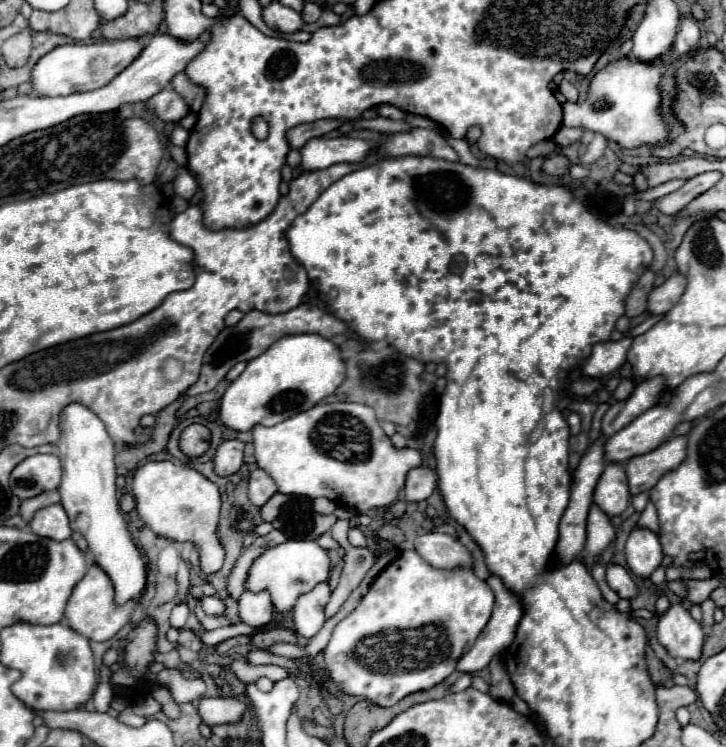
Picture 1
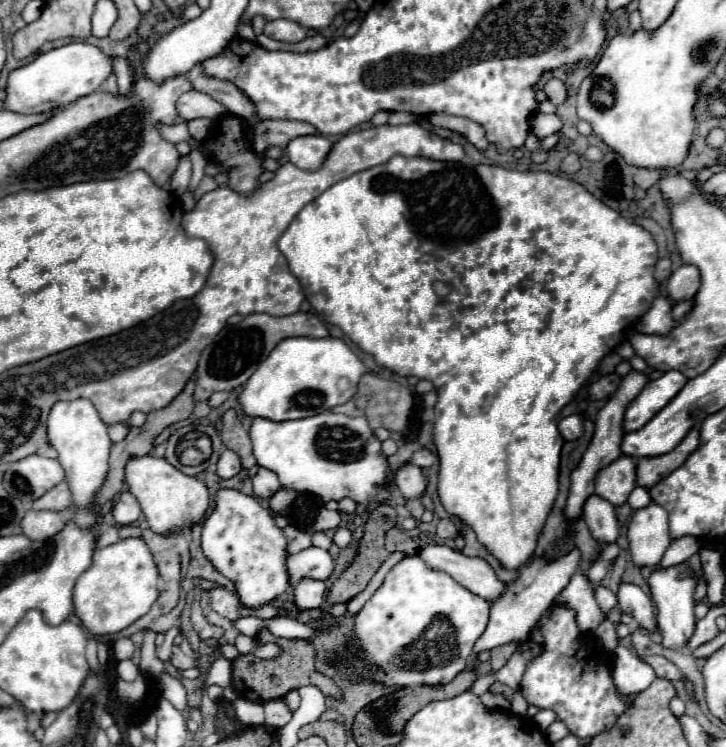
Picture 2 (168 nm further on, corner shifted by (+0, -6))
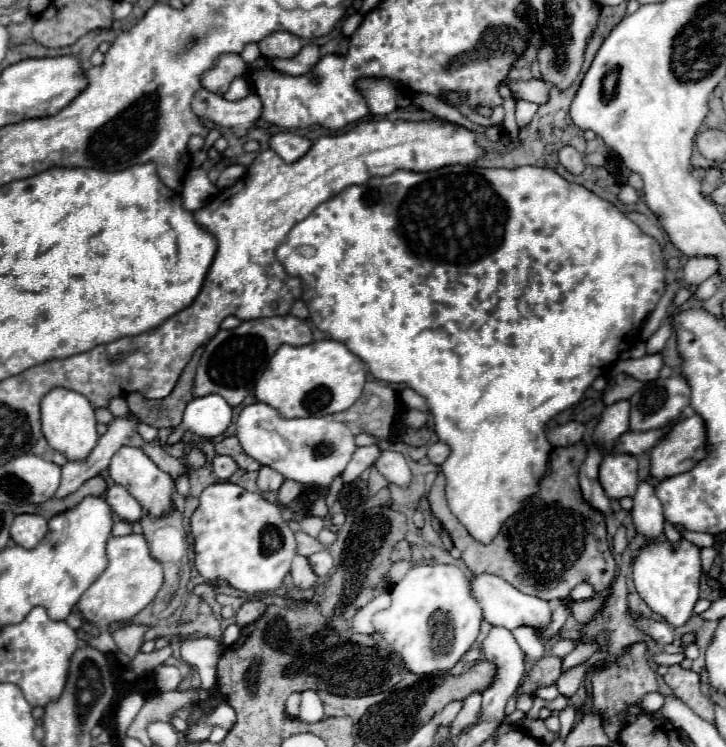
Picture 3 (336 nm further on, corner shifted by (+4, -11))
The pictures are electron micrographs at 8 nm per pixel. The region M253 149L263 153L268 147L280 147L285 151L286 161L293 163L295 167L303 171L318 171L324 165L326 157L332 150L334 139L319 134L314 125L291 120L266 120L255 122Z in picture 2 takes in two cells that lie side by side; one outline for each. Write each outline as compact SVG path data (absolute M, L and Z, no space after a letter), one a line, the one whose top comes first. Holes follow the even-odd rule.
M266 120L255 122L253 149L263 153L268 147L280 147L285 150L292 139L305 135L319 134L314 125L291 120Z
M321 134L292 139L285 148L286 161L303 171L318 171L332 150L334 139Z

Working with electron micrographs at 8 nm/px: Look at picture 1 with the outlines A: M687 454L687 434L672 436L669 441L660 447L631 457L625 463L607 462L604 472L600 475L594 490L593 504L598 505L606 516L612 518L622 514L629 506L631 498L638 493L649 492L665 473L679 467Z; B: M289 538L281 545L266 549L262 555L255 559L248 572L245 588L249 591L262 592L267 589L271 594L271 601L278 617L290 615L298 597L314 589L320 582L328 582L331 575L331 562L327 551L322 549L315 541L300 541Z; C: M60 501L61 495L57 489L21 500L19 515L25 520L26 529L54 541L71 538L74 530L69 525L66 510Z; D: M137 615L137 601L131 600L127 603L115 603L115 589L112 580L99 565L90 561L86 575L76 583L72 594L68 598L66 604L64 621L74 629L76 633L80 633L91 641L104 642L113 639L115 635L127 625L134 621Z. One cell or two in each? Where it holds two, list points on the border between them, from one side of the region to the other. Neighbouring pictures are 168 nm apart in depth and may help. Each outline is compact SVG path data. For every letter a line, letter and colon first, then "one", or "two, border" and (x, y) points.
A: two, border (625, 463), (624, 469), (627, 486), (629, 492), (633, 495)
B: one
C: two, border (59, 504), (53, 503), (43, 506), (26, 523)
D: one

